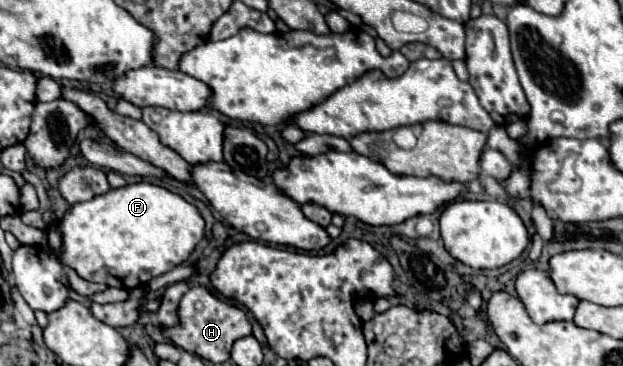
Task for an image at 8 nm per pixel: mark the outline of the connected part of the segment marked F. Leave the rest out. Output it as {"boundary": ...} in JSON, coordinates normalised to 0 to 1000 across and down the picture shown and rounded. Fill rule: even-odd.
{"boundary":[[[213,500],[191,516],[178,516],[169,533],[149,538],[146,549],[114,560],[101,582],[101,598],[88,609],[88,626],[98,642],[95,713],[124,740],[130,762],[146,773],[169,773],[172,784],[213,790],[223,773],[236,779],[242,762],[294,719],[326,648],[329,604],[319,577],[294,538],[242,500]]]}

